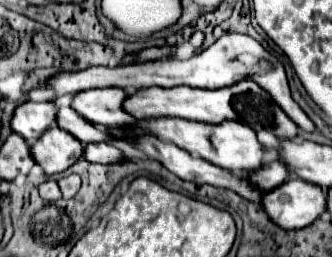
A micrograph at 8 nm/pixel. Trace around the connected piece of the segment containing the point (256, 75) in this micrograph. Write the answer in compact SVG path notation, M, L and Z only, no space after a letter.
M228 33L220 37L214 45L208 49L194 53L186 61L176 61L176 59L156 59L156 61L146 61L146 63L122 63L118 67L90 67L84 71L76 73L58 73L48 81L48 89L54 91L54 97L62 97L66 93L78 93L86 89L100 89L100 87L122 87L128 91L134 89L144 89L144 87L176 87L176 85L186 85L186 87L196 87L196 89L220 89L220 87L230 87L236 85L238 81L250 79L258 83L274 103L302 129L302 131L314 131L314 123L308 119L308 115L298 107L298 103L290 95L290 87L286 81L286 73L282 63L272 57L256 39L242 35L242 33Z

